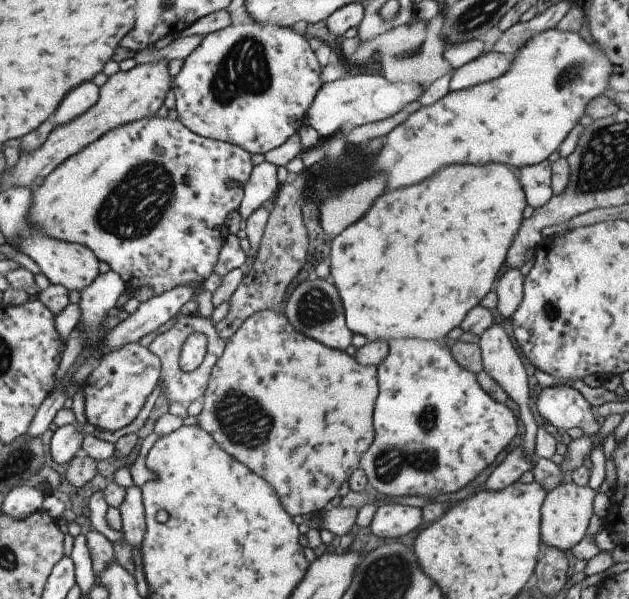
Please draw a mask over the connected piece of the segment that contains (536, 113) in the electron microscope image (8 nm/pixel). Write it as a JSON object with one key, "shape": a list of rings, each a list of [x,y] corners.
{"shape":[[[555,27],[536,35],[524,44],[514,57],[512,57],[510,68],[504,75],[499,76],[497,79],[474,85],[468,90],[449,92],[439,101],[428,106],[421,106],[420,109],[412,113],[406,121],[394,127],[394,129],[384,137],[381,149],[374,155],[374,161],[372,161],[370,165],[370,175],[372,175],[372,173],[386,175],[386,189],[400,189],[400,187],[408,187],[408,185],[416,185],[416,183],[424,181],[426,177],[430,177],[432,173],[436,173],[436,171],[442,169],[444,165],[464,165],[464,163],[468,163],[468,165],[488,165],[488,163],[490,163],[506,165],[518,170],[545,161],[552,152],[558,150],[558,147],[562,144],[562,141],[566,138],[570,129],[572,129],[574,125],[577,125],[578,120],[584,115],[584,109],[588,101],[591,101],[594,97],[601,96],[608,88],[607,82],[612,75],[609,73],[612,65],[607,61],[605,54],[599,49],[597,43],[594,42],[594,44],[595,46],[588,45],[578,34],[560,32],[557,31]]]}

